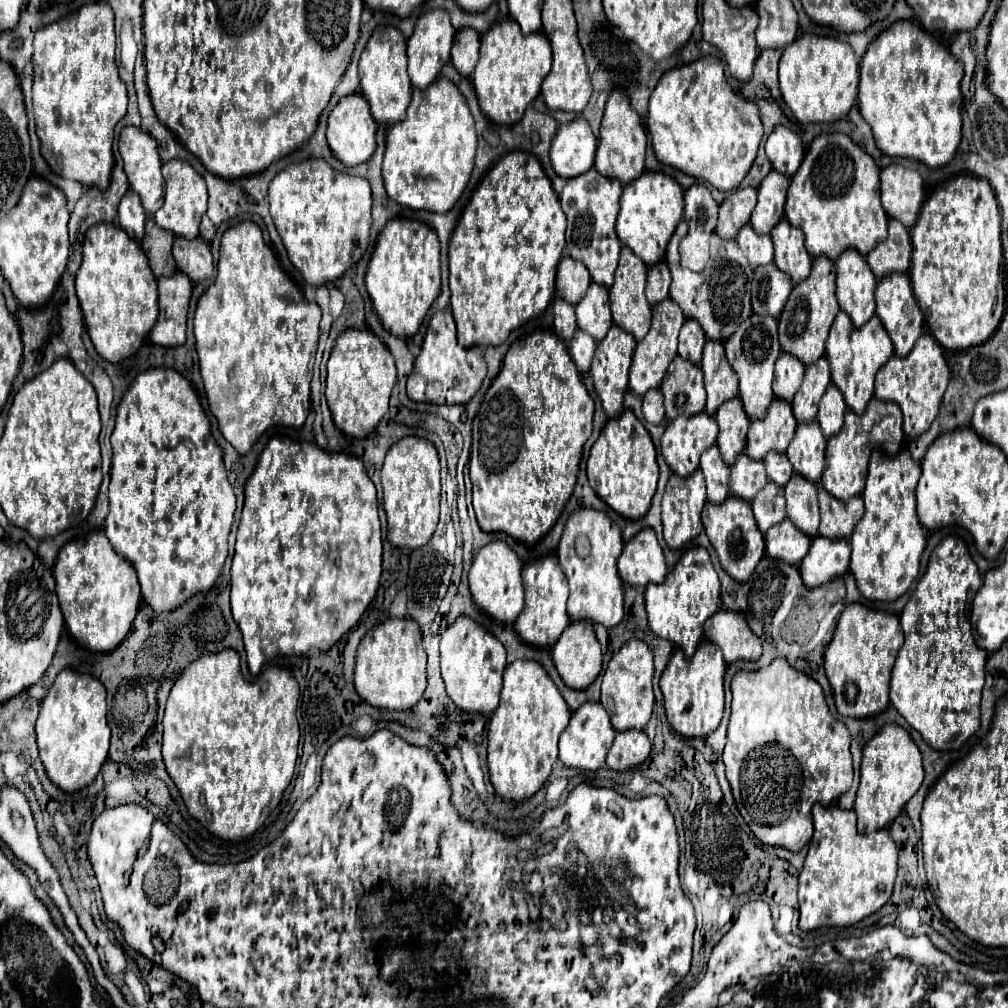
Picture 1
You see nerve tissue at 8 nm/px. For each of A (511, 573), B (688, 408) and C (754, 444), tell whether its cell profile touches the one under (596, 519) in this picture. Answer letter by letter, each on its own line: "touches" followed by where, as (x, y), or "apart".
A: apart
B: apart
C: apart

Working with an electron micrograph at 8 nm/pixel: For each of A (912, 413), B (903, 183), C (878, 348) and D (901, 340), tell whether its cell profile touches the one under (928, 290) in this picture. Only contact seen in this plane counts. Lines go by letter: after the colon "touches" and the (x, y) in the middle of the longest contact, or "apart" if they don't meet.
A: touches (933, 336)
B: touches (919, 212)
C: apart
D: touches (917, 301)

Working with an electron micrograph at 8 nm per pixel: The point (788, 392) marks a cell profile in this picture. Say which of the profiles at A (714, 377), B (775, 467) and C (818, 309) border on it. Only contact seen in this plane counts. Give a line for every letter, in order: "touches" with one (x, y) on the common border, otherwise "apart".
A: apart
B: apart
C: touches (794, 356)

